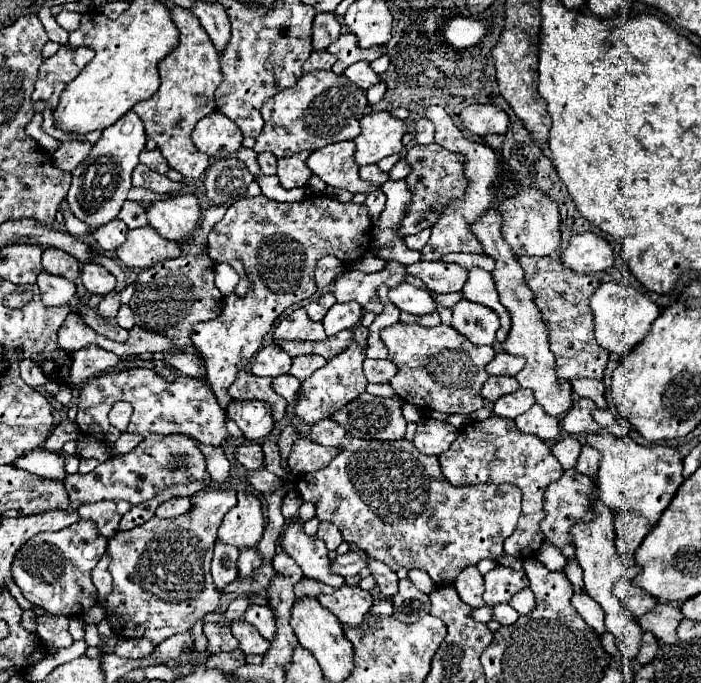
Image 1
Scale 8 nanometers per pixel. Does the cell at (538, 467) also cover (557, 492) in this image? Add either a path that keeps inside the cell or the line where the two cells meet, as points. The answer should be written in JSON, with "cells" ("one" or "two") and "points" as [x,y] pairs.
{"cells":"two","points":[[545,540],[544,533],[540,529],[540,523],[546,516],[543,506],[545,492],[552,483],[560,479],[565,470]]}

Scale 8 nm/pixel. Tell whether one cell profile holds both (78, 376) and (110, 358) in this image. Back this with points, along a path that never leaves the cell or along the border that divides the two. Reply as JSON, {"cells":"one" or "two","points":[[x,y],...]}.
{"cells":"one","points":[[94,368]]}

